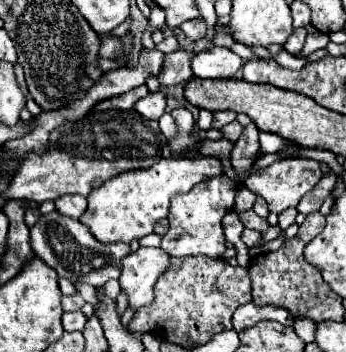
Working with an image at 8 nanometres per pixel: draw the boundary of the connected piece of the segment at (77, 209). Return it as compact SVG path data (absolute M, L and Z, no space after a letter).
M63 195L55 201L55 207L61 215L67 215L71 219L79 219L87 209L87 199L81 195Z

